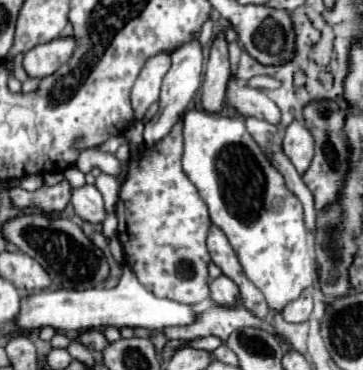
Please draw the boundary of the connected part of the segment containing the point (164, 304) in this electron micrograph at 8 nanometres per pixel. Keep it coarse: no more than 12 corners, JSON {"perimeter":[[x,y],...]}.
{"perimeter":[[126,266],[116,288],[28,294],[18,326],[164,330],[190,304],[148,292]]}

